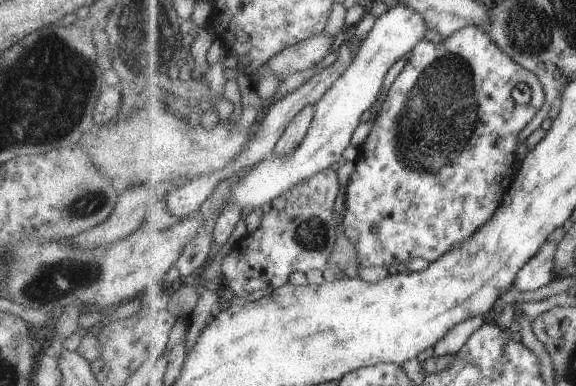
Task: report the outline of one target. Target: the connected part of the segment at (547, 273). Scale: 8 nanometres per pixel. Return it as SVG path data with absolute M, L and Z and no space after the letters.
M559 242L545 243L540 252L527 262L522 270L519 270L513 289L518 288L522 292L527 292L549 284L554 279L554 257L558 244Z

